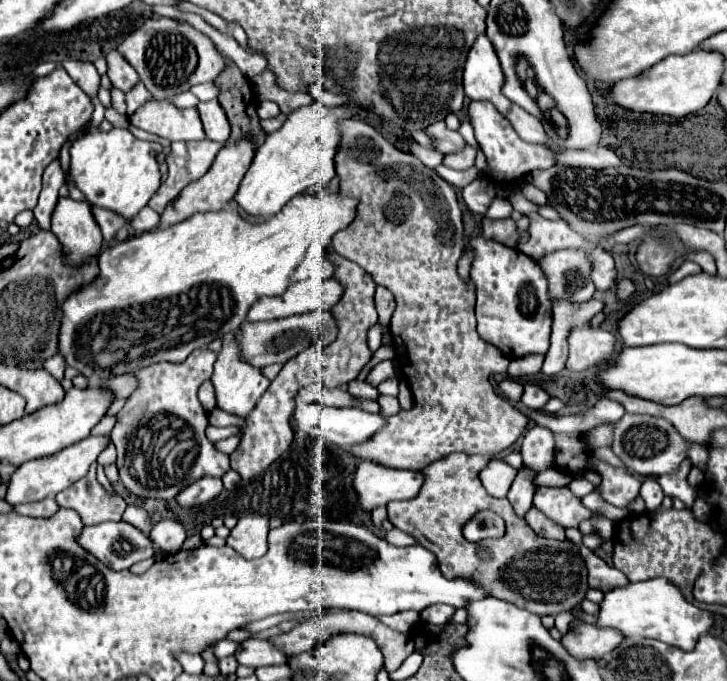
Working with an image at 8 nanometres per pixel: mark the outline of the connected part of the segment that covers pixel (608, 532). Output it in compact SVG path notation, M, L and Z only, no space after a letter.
M604 516L601 517L591 517L585 521L582 521L578 529L582 535L587 533L596 532L602 537L603 541L614 540L615 531L617 531L617 525L613 521L607 519Z

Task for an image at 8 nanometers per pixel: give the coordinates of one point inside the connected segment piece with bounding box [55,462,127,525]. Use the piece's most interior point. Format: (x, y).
(96, 505)

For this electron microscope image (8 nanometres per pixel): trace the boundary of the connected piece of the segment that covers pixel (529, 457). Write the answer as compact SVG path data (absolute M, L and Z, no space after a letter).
M533 427L527 431L521 447L523 465L541 471L553 465L553 435L545 427Z

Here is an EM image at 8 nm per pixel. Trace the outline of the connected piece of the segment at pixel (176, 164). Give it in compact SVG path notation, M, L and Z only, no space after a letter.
M203 139L203 141L177 141L171 147L173 151L167 157L169 177L149 203L153 209L157 209L157 213L163 213L165 205L173 201L183 187L187 187L191 181L197 181L209 171L211 163L215 161L215 155L223 145Z

